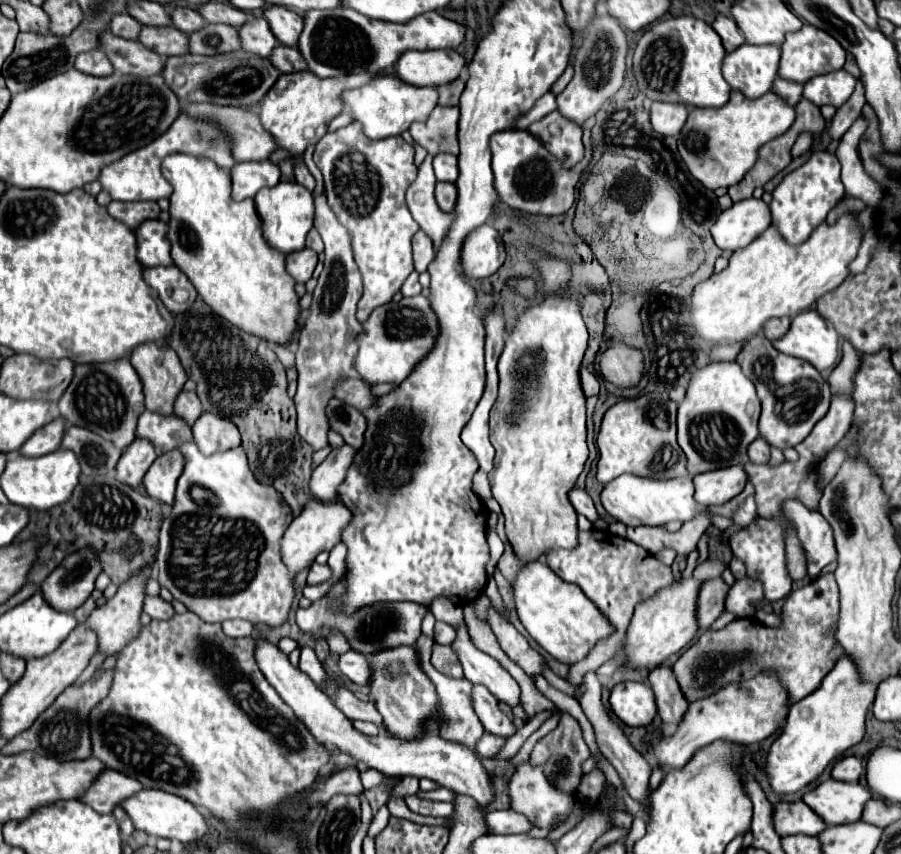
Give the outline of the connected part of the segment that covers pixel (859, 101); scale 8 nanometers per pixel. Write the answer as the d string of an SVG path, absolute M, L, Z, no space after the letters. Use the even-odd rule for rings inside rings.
M858 79L856 91L850 95L848 103L844 103L844 105L836 111L836 115L834 115L834 119L832 119L832 125L830 125L830 135L832 135L832 139L840 139L840 137L848 131L848 127L860 117L860 111L862 111L862 105L864 105L864 103L866 103L866 101L864 101L864 85L862 85L862 81Z

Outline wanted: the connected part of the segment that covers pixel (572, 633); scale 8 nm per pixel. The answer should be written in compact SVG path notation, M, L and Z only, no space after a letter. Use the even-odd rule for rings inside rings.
M532 561L522 567L514 581L514 601L518 619L524 623L530 637L556 661L566 665L582 661L600 639L606 639L606 635L614 631L612 623L582 589L562 581L544 561Z

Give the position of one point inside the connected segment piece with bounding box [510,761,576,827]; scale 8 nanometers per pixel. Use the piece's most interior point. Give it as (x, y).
(532, 795)

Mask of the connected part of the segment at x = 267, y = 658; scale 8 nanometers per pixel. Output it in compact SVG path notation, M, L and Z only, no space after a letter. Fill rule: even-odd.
M256 639L256 661L268 683L276 689L276 693L288 703L298 719L306 723L310 733L316 737L318 743L330 747L330 749L340 749L350 753L354 759L364 761L372 769L378 769L384 775L390 777L406 777L406 775L416 775L416 777L428 777L436 783L440 783L446 789L452 789L454 793L464 793L474 797L482 807L488 807L492 803L492 779L488 779L488 771L484 771L480 757L466 749L464 745L450 743L440 739L438 735L422 735L422 739L410 739L410 741L400 741L392 739L386 735L378 737L368 737L352 727L352 721L304 675L298 667L292 667L288 657L272 643L264 639Z

